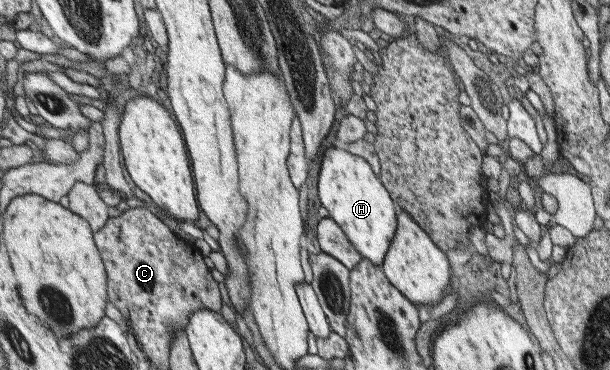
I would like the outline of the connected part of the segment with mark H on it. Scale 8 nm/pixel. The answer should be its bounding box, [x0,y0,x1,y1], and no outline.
[317,147,397,266]

